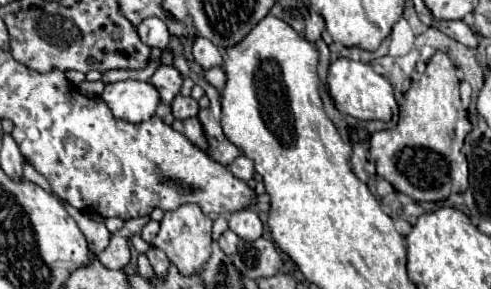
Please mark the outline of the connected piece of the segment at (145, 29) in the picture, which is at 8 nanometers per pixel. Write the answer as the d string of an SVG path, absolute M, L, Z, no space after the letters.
M149 17L149 19L145 19L145 21L139 25L137 33L139 33L139 37L143 39L143 43L147 43L149 47L159 47L161 51L167 49L169 39L171 39L165 21L159 19L159 17Z

